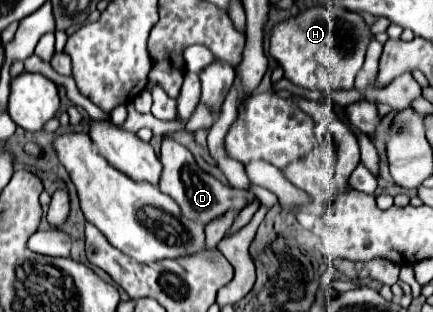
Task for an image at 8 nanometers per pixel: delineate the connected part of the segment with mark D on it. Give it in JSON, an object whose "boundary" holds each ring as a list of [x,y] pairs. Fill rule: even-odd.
{"boundary":[[[169,138],[163,140],[159,162],[163,166],[161,178],[159,178],[159,190],[163,194],[171,196],[179,204],[183,216],[187,216],[189,220],[199,222],[201,226],[207,226],[209,222],[213,222],[215,218],[223,216],[229,210],[243,210],[245,206],[249,206],[255,200],[255,196],[251,192],[225,186],[219,180],[215,180],[211,174],[203,172],[197,166],[193,154],[175,140],[169,140]]]}

